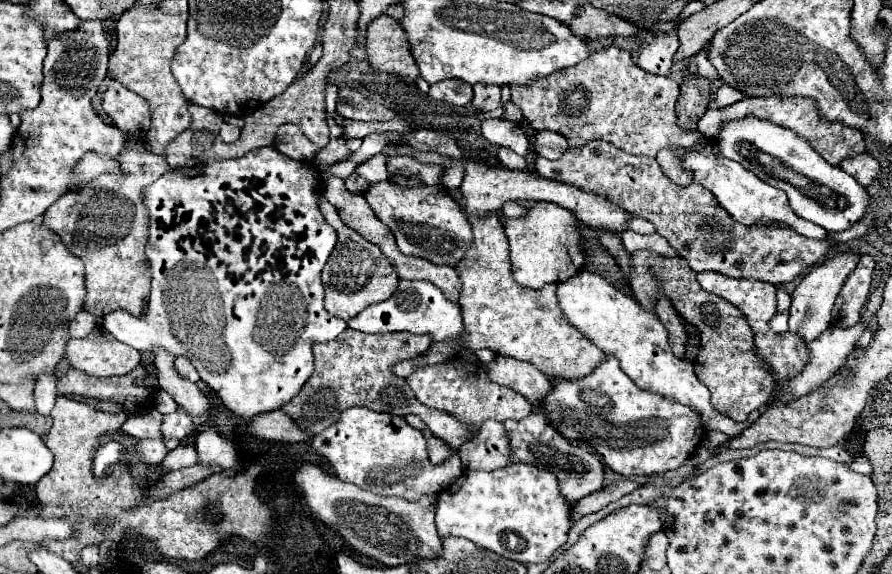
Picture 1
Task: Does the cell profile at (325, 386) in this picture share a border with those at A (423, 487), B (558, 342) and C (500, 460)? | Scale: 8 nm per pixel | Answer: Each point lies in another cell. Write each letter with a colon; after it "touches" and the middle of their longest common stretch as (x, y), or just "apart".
A: touches (360, 406)
B: touches (428, 350)
C: touches (466, 441)

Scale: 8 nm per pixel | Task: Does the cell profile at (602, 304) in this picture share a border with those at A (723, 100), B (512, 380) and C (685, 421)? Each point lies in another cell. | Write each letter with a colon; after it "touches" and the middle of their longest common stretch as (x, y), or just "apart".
A: apart
B: apart
C: touches (656, 392)

